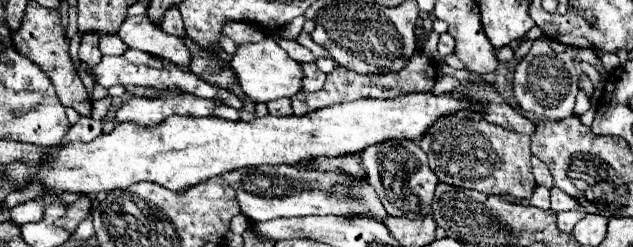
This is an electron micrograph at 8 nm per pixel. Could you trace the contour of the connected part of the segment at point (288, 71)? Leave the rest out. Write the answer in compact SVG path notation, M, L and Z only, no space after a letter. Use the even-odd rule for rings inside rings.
M272 38L240 44L238 52L232 56L230 62L232 62L232 70L236 72L242 92L256 102L292 98L296 92L300 92L300 84L302 84L302 76L304 76L300 64L296 60L292 60Z

